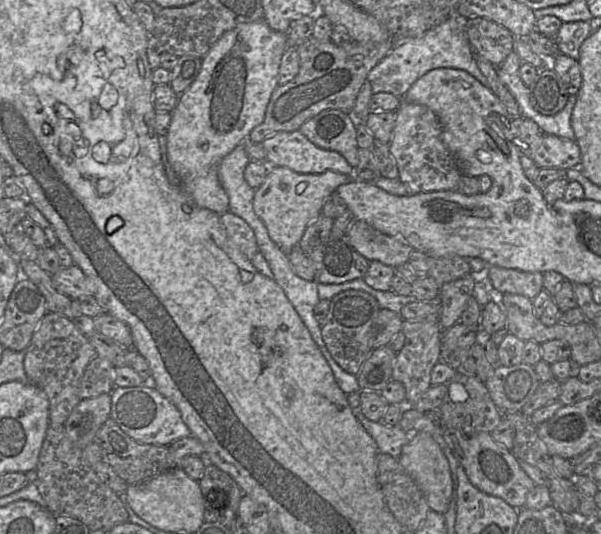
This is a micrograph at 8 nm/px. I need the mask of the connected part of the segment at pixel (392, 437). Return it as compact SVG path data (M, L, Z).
M359 407L352 409L355 417L376 442L378 451L399 458L402 448L411 439L411 433L382 421L371 421L365 417Z

